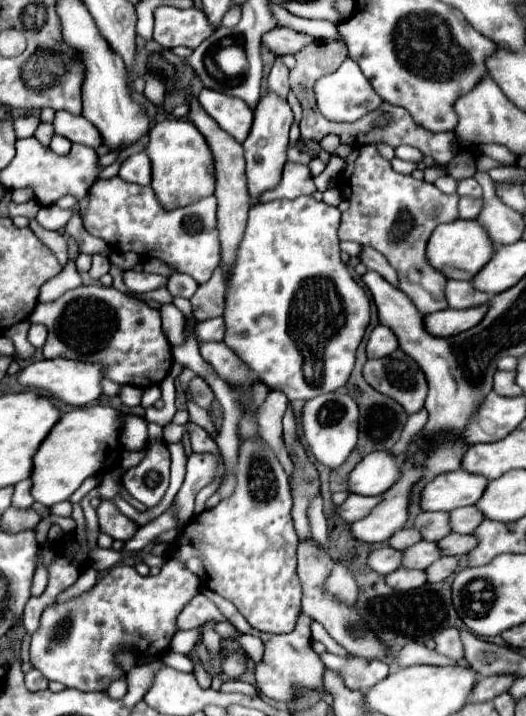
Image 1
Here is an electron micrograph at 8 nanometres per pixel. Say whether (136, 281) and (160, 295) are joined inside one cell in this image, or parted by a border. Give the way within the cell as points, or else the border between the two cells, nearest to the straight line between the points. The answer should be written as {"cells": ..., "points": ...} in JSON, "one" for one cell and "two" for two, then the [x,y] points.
{"cells":"two","points":[[134,293],[148,293],[157,290],[158,288],[163,288],[166,286]]}

